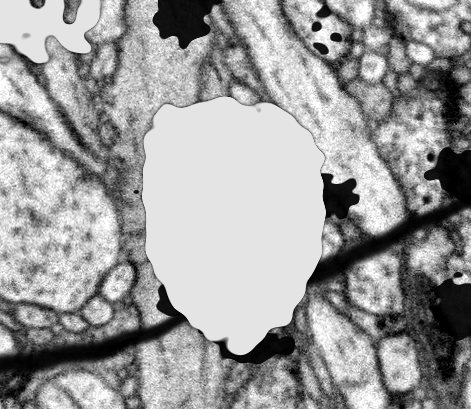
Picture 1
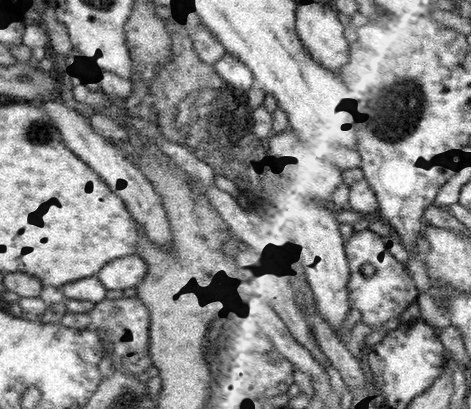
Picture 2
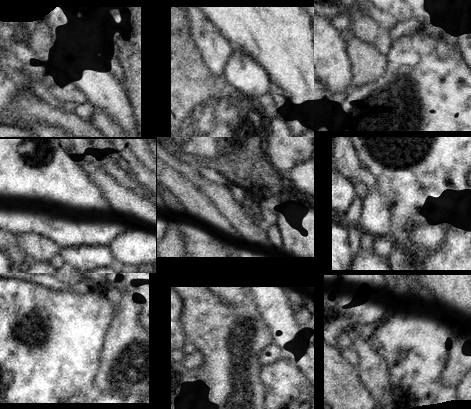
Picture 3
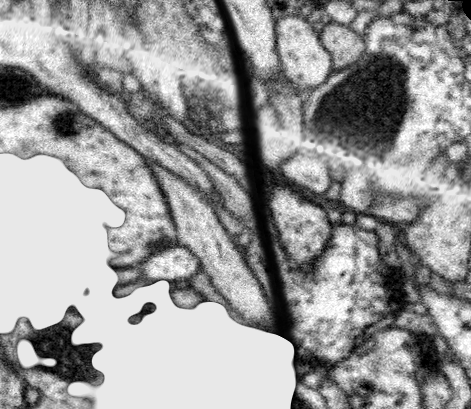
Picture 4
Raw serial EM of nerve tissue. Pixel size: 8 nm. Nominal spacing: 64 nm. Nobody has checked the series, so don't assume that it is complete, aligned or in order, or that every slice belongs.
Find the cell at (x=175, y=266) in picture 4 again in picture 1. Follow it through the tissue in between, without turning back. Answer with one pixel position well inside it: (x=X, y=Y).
(x=120, y=280)

